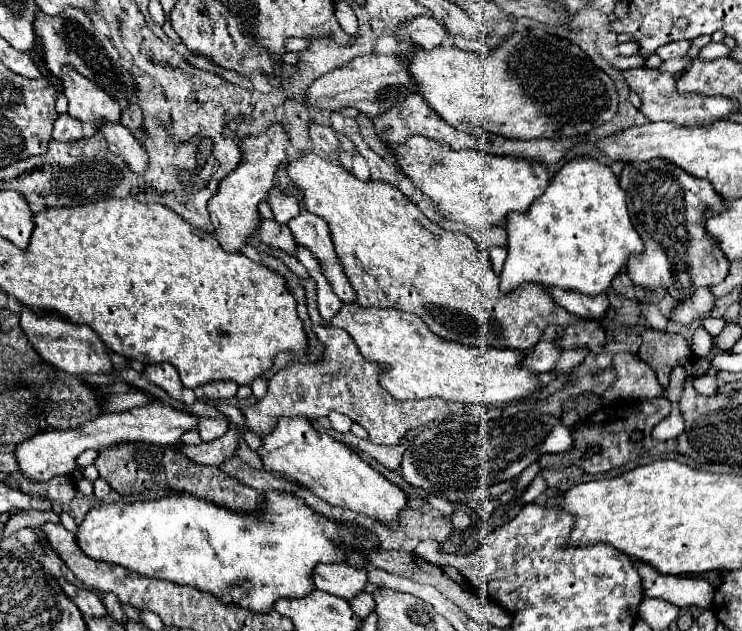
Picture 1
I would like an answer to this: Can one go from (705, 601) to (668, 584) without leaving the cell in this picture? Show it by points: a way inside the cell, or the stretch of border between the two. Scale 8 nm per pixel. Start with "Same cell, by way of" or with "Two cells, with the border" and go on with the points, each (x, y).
Same cell, by way of (687, 593)

